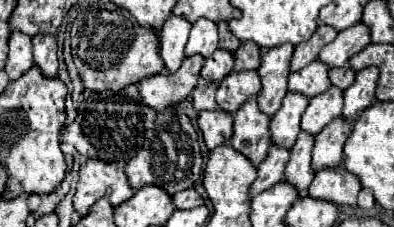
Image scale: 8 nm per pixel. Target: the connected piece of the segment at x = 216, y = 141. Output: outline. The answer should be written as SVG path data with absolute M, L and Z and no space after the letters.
M201 112L199 114L199 128L205 138L207 150L213 150L217 146L223 146L231 140L233 134L233 116L229 112Z

